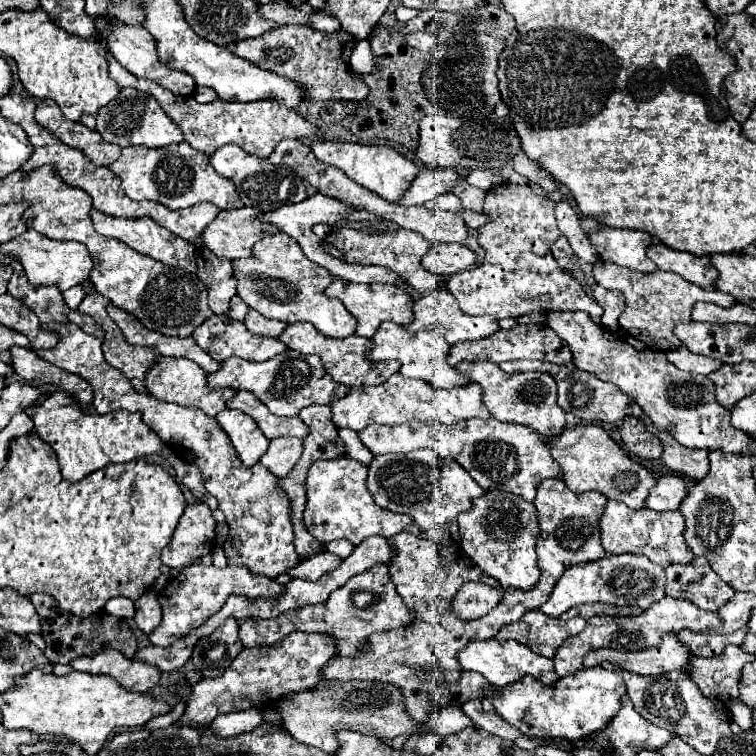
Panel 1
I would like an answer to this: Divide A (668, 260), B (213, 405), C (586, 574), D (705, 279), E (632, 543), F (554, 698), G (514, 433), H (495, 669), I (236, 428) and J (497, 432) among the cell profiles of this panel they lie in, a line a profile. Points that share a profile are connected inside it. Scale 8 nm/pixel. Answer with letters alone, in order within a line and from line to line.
A D
B
C
E
F
G J
H
I

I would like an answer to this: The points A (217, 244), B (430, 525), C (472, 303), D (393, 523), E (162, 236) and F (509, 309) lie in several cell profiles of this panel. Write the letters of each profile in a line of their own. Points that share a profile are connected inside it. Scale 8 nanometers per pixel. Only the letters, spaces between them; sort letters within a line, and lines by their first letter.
A
B
C F
D
E

